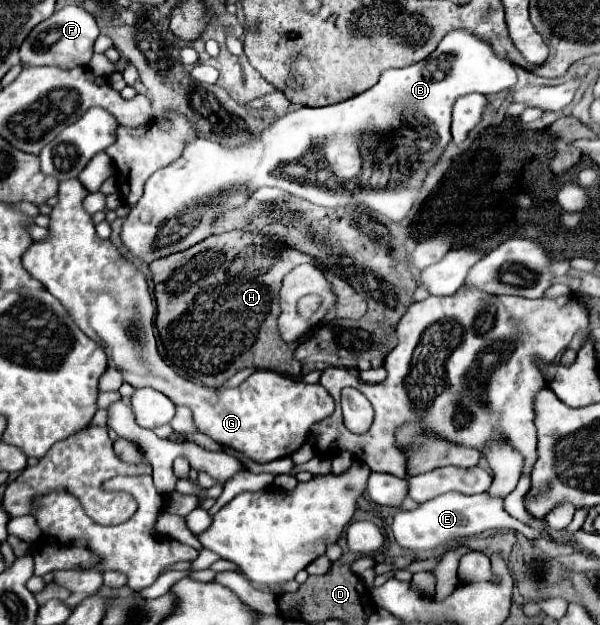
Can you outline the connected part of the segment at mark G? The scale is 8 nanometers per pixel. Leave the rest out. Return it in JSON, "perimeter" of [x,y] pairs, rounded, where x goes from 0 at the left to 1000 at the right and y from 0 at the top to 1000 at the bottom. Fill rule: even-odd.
{"perimeter":[[[132,286],[102,290],[98,309],[95,309],[98,322],[85,338],[82,379],[75,379],[68,386],[55,386],[52,395],[38,405],[35,418],[38,418],[38,427],[45,430],[45,437],[55,446],[68,450],[75,456],[75,462],[82,469],[88,469],[88,475],[95,475],[102,482],[102,488],[115,498],[115,504],[128,517],[128,523],[175,558],[185,587],[192,587],[205,597],[215,597],[215,600],[205,600],[205,606],[212,613],[218,613],[222,619],[252,619],[252,622],[278,632],[292,648],[315,651],[322,661],[322,677],[325,677],[328,690],[355,699],[365,712],[388,715],[388,718],[408,725],[412,731],[418,731],[428,741],[448,741],[458,734],[488,728],[512,706],[522,677],[528,677],[555,661],[555,635],[532,613],[512,616],[512,613],[492,610],[485,603],[472,603],[468,597],[442,594],[442,590],[418,597],[398,619],[372,622],[372,626],[362,626],[362,622],[352,622],[342,616],[328,616],[328,613],[302,603],[298,597],[292,597],[262,562],[262,539],[258,539],[258,520],[255,520],[258,482],[255,482],[255,472],[248,469],[245,440],[238,434],[232,434],[218,418],[212,418],[185,386],[172,386],[162,379],[152,344],[138,334],[138,318],[145,312],[148,309],[142,306],[142,299],[135,296]]]}

